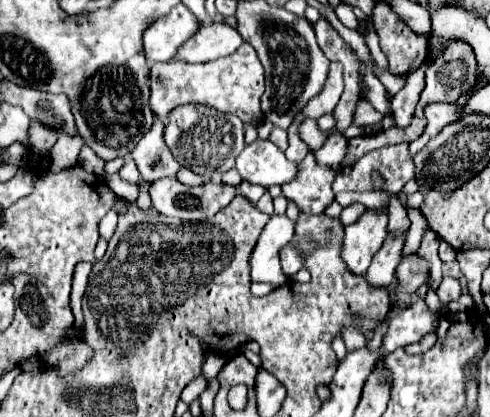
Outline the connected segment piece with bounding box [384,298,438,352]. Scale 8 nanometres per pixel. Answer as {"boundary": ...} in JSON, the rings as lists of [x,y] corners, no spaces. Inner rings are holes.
{"boundary":[[[416,298],[404,312],[396,314],[390,320],[388,334],[384,336],[384,348],[388,352],[394,352],[396,348],[418,342],[424,334],[434,330],[436,324],[438,324],[438,318],[432,316],[426,302]]]}

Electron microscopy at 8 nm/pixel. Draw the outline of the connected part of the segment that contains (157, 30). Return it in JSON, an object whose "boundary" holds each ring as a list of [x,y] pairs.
{"boundary":[[[178,4],[168,16],[162,16],[148,26],[148,32],[144,32],[144,54],[152,62],[166,62],[176,54],[176,48],[198,30],[200,24],[196,24],[196,16],[192,16],[184,4]]]}

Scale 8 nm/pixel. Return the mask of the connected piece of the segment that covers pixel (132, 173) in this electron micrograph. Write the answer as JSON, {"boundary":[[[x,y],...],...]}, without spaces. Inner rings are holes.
{"boundary":[[[130,158],[126,160],[126,164],[120,170],[120,178],[126,180],[126,182],[130,182],[130,184],[138,184],[140,182],[140,172],[138,172],[134,160],[130,160]]]}

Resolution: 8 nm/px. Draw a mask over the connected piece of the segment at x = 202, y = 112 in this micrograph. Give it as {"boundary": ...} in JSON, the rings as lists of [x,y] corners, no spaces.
{"boundary":[[[188,104],[170,112],[164,140],[180,166],[190,168],[204,178],[212,178],[214,172],[226,172],[234,168],[236,156],[244,150],[244,124],[232,114]]]}

